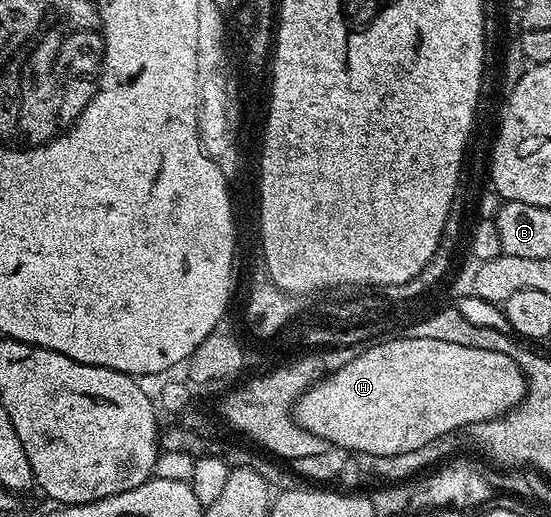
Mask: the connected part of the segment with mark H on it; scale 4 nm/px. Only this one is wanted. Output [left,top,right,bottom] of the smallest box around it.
[294,337,525,455]

